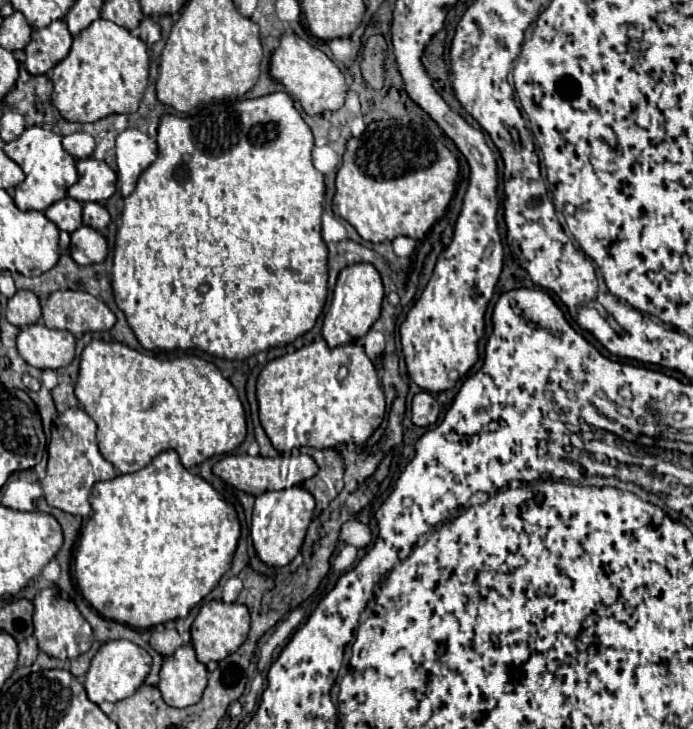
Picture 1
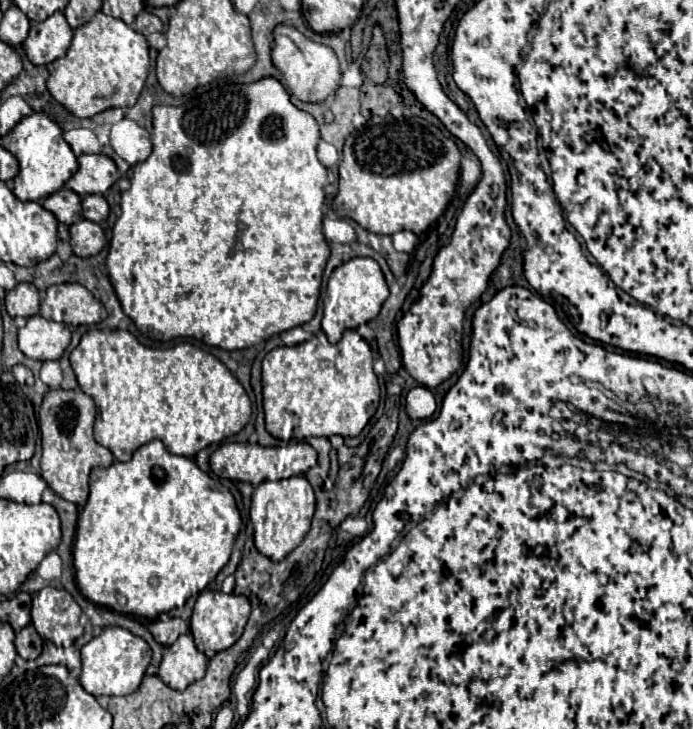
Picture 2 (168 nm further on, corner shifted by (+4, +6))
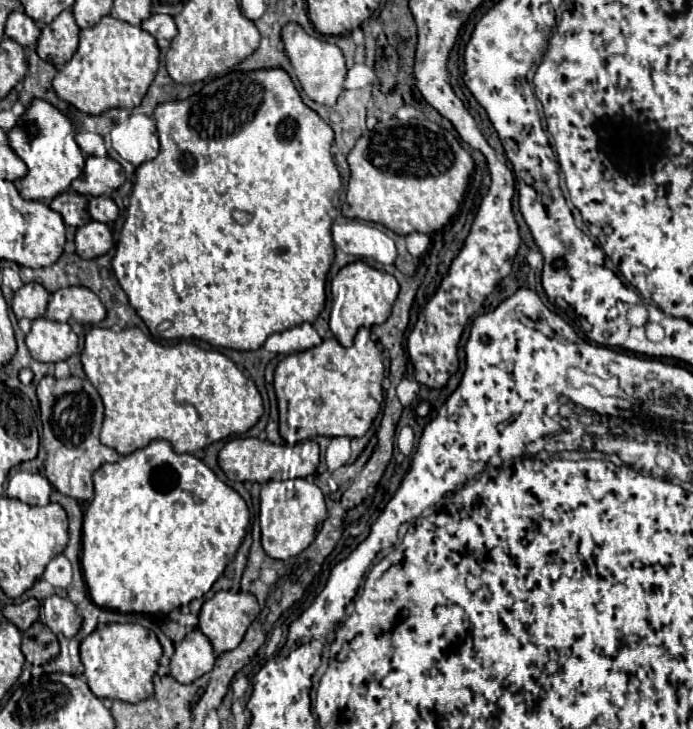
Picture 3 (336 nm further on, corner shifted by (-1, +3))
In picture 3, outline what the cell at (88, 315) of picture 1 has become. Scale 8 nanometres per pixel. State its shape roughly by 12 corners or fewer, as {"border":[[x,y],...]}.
{"border":[[65,287],[51,295],[45,317],[97,325],[105,307],[91,289]]}

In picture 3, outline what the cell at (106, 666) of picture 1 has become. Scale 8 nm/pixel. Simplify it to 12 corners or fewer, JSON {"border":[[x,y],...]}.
{"border":[[111,623],[81,643],[89,689],[137,703],[153,695],[157,635]]}

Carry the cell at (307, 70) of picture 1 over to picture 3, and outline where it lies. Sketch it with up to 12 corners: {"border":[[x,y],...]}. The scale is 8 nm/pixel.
{"border":[[299,23],[281,31],[285,53],[309,99],[335,105],[345,59],[337,45]]}

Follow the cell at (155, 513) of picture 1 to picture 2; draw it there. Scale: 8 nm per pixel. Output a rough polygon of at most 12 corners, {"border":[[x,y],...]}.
{"border":[[160,440],[90,472],[78,590],[156,618],[202,592],[234,496]]}

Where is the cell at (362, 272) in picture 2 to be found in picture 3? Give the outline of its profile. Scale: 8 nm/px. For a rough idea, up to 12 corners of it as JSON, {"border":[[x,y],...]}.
{"border":[[365,261],[331,281],[329,327],[343,347],[391,315],[399,283]]}

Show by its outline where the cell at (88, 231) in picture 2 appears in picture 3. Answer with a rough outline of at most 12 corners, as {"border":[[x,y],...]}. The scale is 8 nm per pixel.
{"border":[[89,221],[77,229],[77,255],[95,259],[113,247],[107,225]]}

